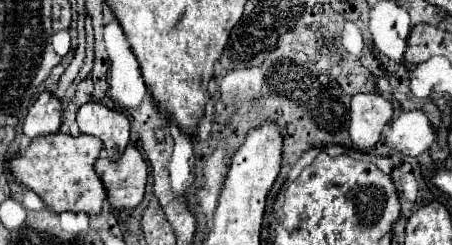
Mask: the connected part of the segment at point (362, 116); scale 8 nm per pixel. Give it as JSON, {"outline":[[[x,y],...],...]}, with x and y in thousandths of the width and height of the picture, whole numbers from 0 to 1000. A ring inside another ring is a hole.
{"outline":[[[792,380],[774,429],[774,567],[796,608],[823,608],[850,510],[867,486],[867,420],[836,380]]]}

